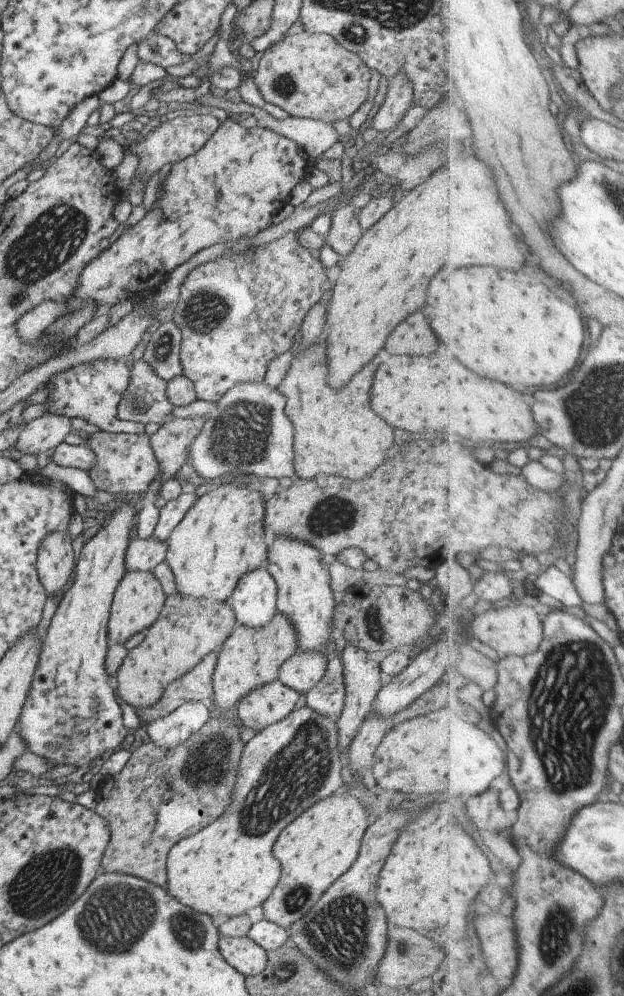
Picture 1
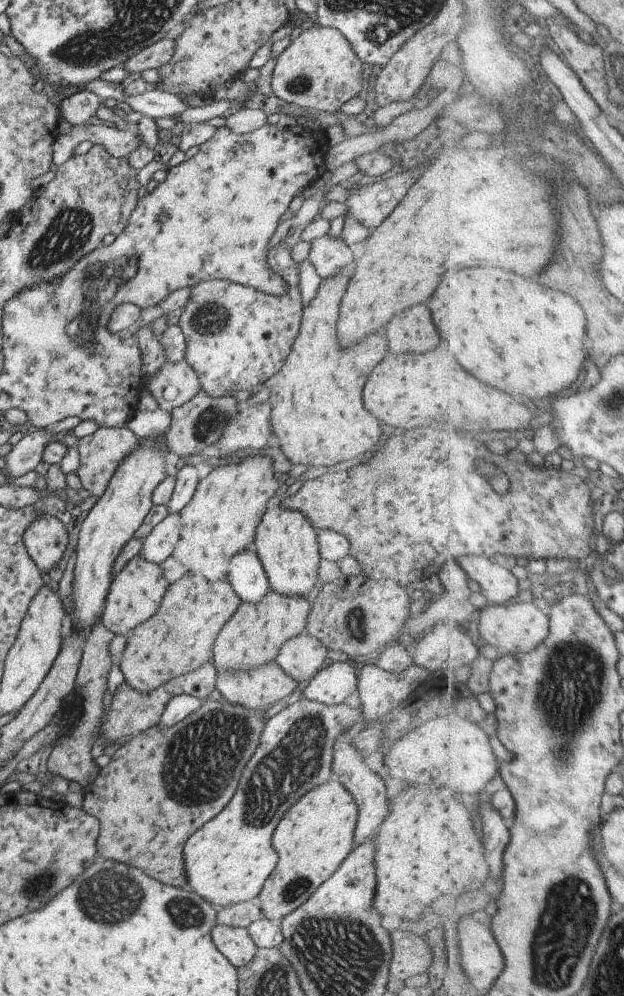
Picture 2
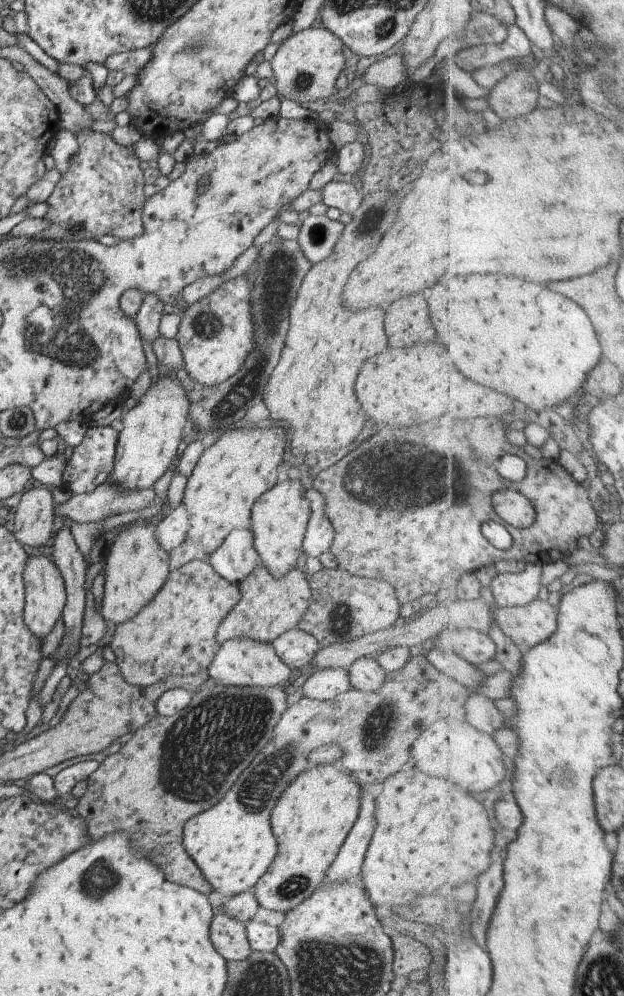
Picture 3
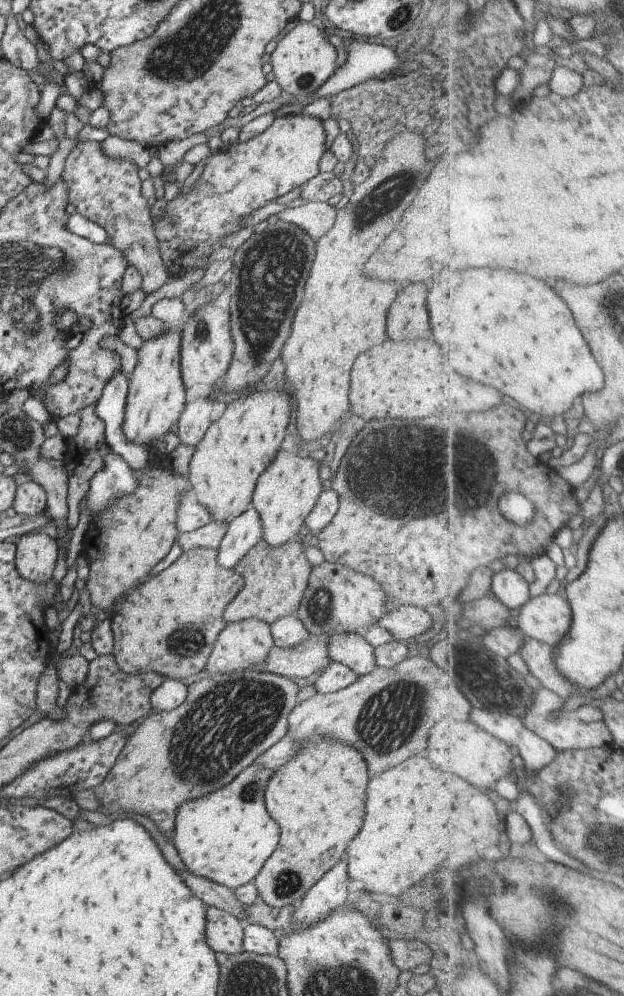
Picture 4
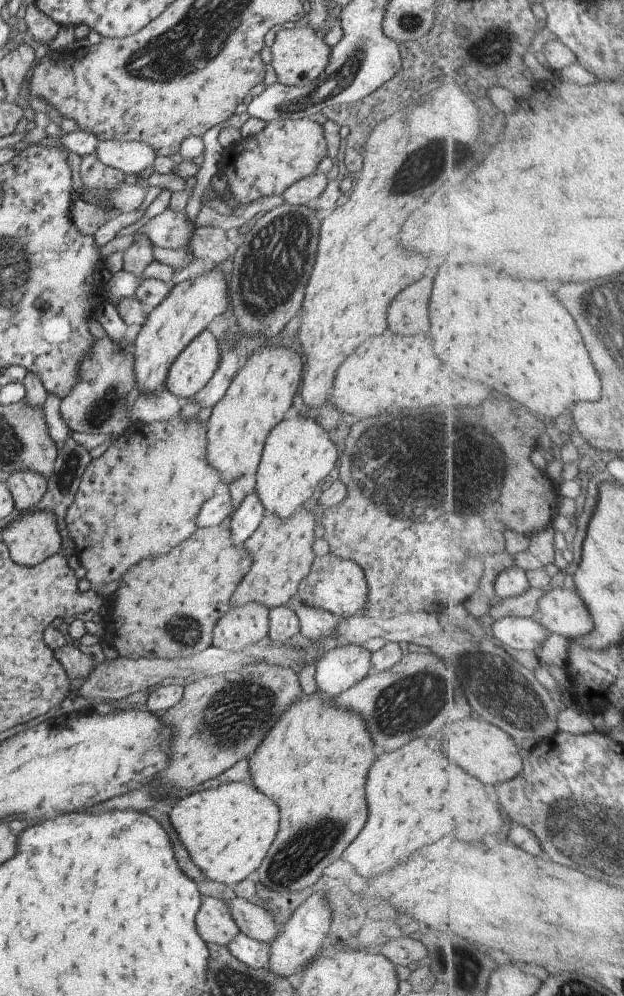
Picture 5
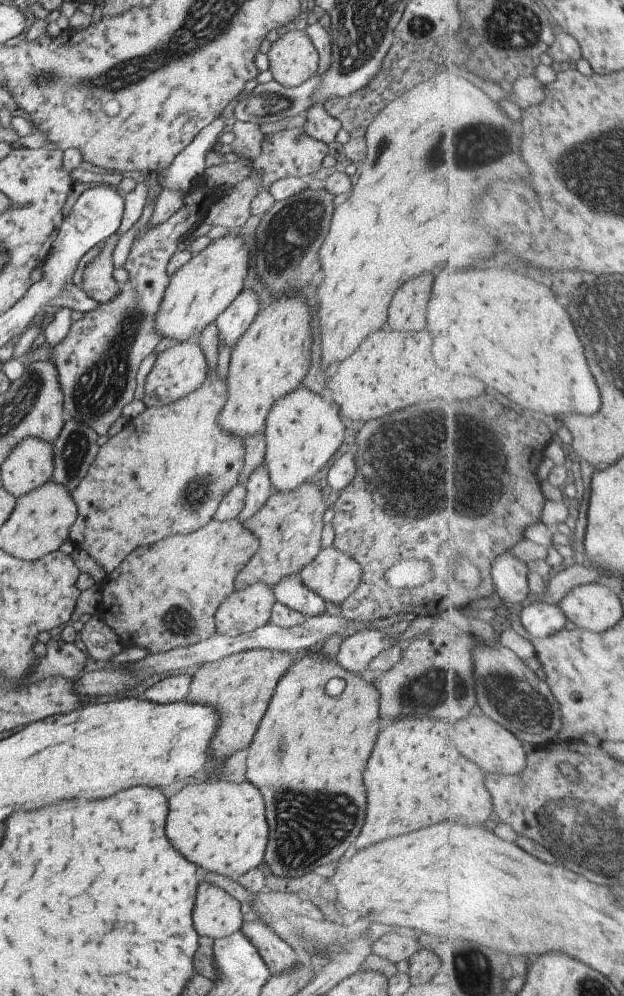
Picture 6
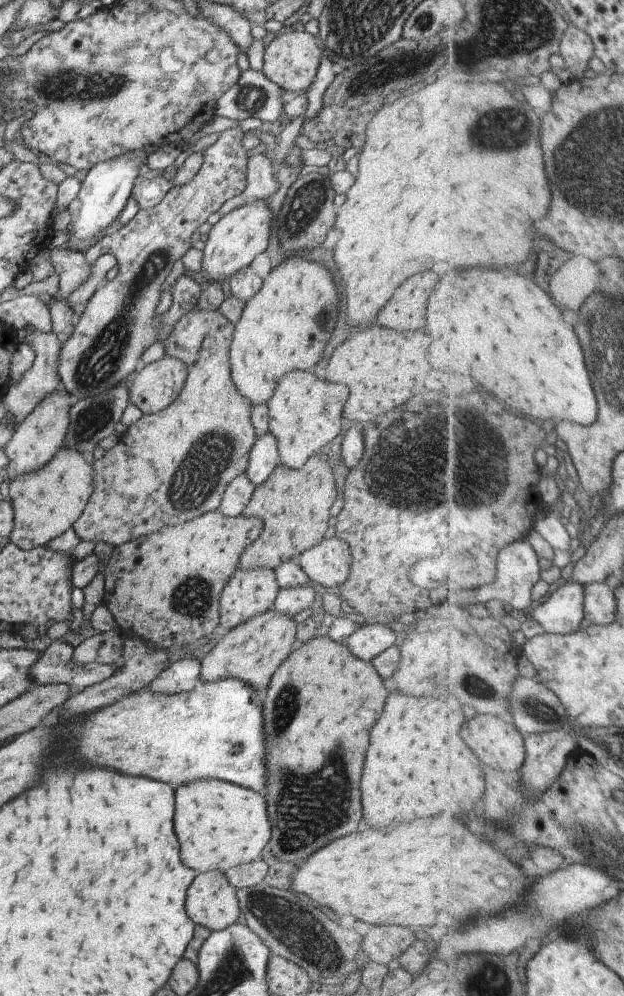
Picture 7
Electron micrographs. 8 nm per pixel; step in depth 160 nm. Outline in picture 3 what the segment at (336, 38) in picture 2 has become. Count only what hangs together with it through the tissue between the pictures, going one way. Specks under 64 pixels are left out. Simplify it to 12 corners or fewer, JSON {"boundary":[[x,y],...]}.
{"boundary":[[323,26],[282,40],[270,59],[277,96],[337,98],[347,58]]}

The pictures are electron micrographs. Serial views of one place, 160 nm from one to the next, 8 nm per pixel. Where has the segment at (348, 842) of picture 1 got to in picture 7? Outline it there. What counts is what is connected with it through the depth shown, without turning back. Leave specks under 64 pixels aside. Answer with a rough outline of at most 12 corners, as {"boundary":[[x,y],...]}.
{"boundary":[[315,636],[261,696],[269,848],[361,820],[371,661]]}

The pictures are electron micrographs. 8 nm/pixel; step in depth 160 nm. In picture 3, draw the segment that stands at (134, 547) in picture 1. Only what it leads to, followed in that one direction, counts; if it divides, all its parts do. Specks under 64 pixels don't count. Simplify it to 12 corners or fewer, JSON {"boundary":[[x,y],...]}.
{"boundary":[[179,502],[156,525],[154,537],[167,552],[189,530],[189,507]]}

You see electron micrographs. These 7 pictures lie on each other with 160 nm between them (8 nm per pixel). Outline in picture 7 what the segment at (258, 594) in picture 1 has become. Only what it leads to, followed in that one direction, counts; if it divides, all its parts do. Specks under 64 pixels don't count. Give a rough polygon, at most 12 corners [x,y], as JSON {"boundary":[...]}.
{"boundary":[[267,430],[254,437],[245,472],[255,487],[278,465]]}

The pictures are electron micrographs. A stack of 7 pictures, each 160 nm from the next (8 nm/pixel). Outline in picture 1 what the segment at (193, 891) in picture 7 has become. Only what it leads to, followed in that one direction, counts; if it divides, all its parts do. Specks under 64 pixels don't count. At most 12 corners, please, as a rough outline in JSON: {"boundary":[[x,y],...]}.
{"boundary":[[246,936],[219,938],[219,952],[245,980],[266,965]]}

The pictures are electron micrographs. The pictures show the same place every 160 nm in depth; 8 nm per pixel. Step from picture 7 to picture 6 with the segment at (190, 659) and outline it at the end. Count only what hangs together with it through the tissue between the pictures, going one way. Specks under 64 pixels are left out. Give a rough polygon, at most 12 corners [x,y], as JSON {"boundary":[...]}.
{"boundary":[[169,674],[142,695],[150,703],[183,700],[192,677]]}

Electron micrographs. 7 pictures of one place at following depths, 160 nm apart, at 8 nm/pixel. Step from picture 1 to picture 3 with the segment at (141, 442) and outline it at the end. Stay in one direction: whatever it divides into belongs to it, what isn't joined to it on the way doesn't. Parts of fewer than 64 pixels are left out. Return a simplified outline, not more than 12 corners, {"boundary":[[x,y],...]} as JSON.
{"boundary":[[86,427],[62,470],[73,495],[112,472],[118,432]]}

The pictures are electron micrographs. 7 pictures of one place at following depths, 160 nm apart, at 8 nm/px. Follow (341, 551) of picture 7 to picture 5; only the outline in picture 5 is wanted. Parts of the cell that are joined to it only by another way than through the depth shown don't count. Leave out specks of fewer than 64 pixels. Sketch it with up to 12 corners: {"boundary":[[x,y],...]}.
{"boundary":[[315,556],[295,598],[343,618],[365,613],[368,586],[349,560]]}

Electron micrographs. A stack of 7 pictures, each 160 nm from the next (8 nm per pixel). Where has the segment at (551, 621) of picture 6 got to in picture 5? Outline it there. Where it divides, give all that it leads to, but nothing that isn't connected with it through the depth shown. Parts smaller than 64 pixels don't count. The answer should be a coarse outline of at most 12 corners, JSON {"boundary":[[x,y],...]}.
{"boundary":[[507,617],[492,625],[493,641],[533,652],[551,632],[537,617]]}

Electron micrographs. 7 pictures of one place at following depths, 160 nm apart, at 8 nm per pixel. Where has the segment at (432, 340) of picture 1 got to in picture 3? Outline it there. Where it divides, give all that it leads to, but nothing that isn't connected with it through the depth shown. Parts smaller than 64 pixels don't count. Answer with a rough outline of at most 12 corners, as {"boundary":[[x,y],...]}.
{"boundary":[[417,294],[393,302],[383,326],[391,348],[435,338]]}

